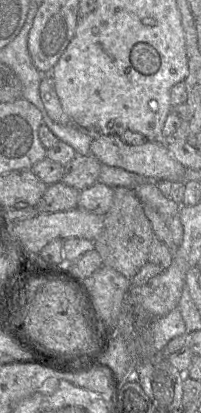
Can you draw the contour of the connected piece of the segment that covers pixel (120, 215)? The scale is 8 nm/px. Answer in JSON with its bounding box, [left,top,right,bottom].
[94,186,154,279]

